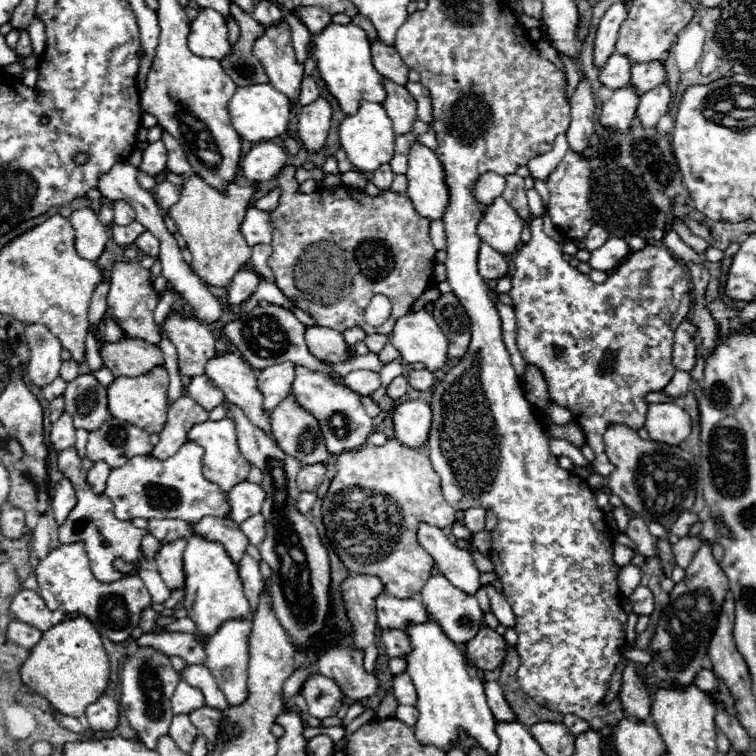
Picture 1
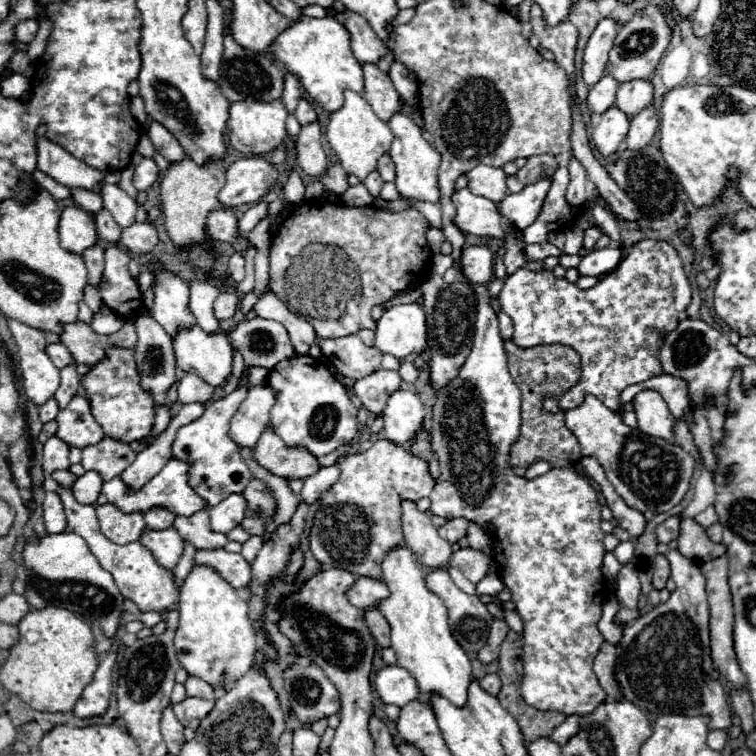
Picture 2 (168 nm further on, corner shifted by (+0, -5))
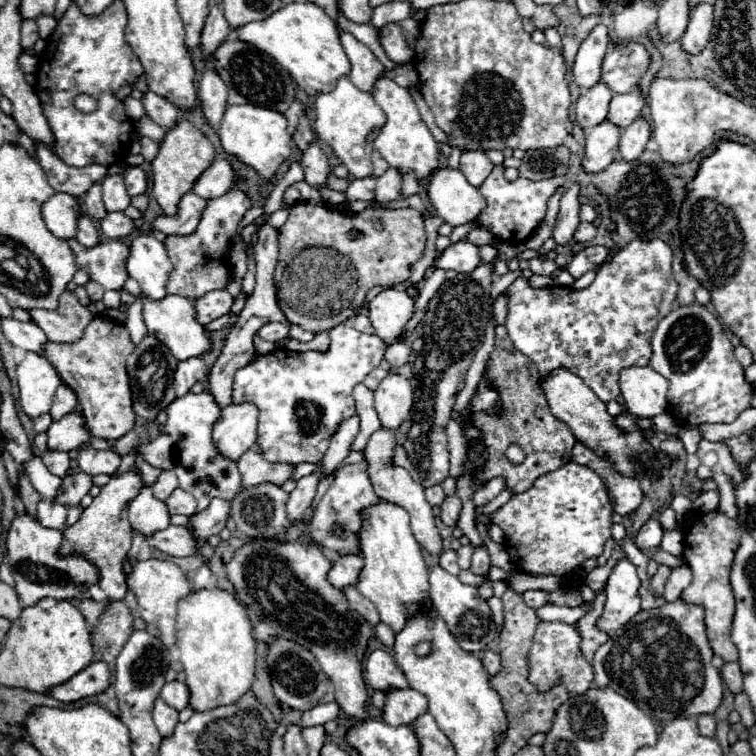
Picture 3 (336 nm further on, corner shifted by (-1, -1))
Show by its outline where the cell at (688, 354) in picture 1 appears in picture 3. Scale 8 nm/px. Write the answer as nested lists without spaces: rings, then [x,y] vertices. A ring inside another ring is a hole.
[[[697,303],[675,307],[659,321],[651,337],[651,351],[649,365],[669,379],[669,411],[681,425],[731,423],[749,407],[753,385],[745,381],[733,345],[709,309]]]

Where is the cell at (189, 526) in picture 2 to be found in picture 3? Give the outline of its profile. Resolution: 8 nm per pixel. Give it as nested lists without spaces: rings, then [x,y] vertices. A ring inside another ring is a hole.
[[[177,487],[169,499],[165,501],[167,507],[169,507],[169,513],[175,515],[175,513],[181,513],[181,515],[193,515],[195,513],[195,507],[197,507],[197,501],[191,493],[183,491],[181,487]]]

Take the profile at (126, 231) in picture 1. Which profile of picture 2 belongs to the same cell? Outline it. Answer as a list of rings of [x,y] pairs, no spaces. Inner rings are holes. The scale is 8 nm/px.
[[[102,209],[94,219],[96,219],[98,233],[102,233],[102,239],[106,239],[108,243],[118,243],[120,241],[122,227],[116,225],[116,221],[110,217],[110,213],[106,209]]]

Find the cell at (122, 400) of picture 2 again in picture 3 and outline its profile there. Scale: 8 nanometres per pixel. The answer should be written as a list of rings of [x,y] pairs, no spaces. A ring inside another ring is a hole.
[[[93,317],[85,327],[85,333],[75,343],[51,343],[43,345],[43,357],[55,367],[63,385],[67,385],[79,401],[81,415],[91,435],[97,439],[115,441],[123,437],[133,425],[133,409],[131,409],[131,393],[129,393],[129,377],[125,371],[125,359],[133,353],[133,343],[123,323],[111,321],[107,317]]]

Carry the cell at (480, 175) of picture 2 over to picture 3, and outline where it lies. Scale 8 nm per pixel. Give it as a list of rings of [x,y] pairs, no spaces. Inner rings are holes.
[[[463,151],[459,171],[467,177],[473,187],[479,187],[493,171],[493,163],[483,151]]]

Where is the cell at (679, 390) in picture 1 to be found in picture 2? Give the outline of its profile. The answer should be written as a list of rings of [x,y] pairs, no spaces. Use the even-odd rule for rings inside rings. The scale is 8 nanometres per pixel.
[[[658,375],[658,377],[652,377],[644,383],[638,383],[638,385],[632,385],[628,387],[624,393],[622,393],[622,401],[630,401],[638,391],[644,391],[644,389],[650,389],[650,391],[656,391],[662,395],[662,399],[666,401],[668,409],[672,411],[672,415],[676,419],[684,419],[684,413],[688,413],[688,405],[690,405],[690,397],[688,397],[688,383],[680,377],[674,377],[674,375]]]

